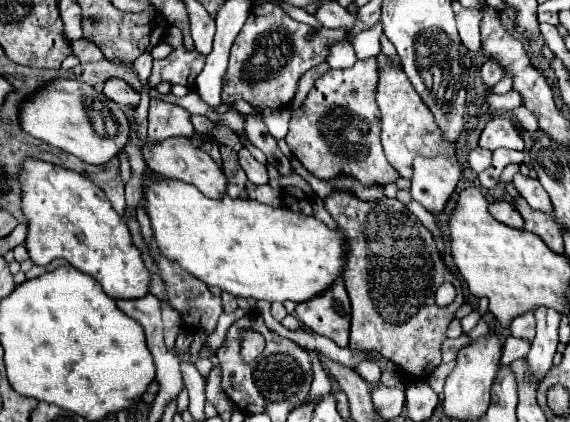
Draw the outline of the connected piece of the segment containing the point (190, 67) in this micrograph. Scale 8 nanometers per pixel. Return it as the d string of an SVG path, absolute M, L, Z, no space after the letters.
M172 26L166 30L164 42L172 46L172 52L162 60L154 60L154 68L150 74L150 86L154 88L158 82L168 80L172 84L182 82L184 86L192 90L196 82L196 74L200 74L200 70L204 68L206 56L200 54L198 50L188 50L184 46L182 32Z

